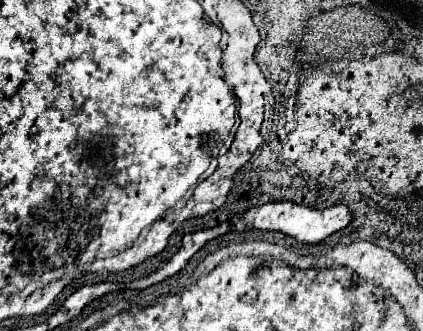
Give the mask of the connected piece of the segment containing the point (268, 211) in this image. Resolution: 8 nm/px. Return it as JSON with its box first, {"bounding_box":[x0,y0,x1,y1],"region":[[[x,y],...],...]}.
{"bounding_box":[249,202,353,244],"region":[[[271,202],[271,204],[263,204],[263,206],[253,208],[253,212],[249,212],[249,216],[251,214],[253,214],[253,218],[249,218],[249,220],[255,228],[285,232],[285,234],[289,234],[289,236],[293,236],[305,244],[319,244],[325,238],[329,238],[333,232],[345,228],[353,220],[353,212],[343,204],[335,204],[335,206],[329,206],[325,210],[315,210],[315,208],[299,206],[293,202]]]}

